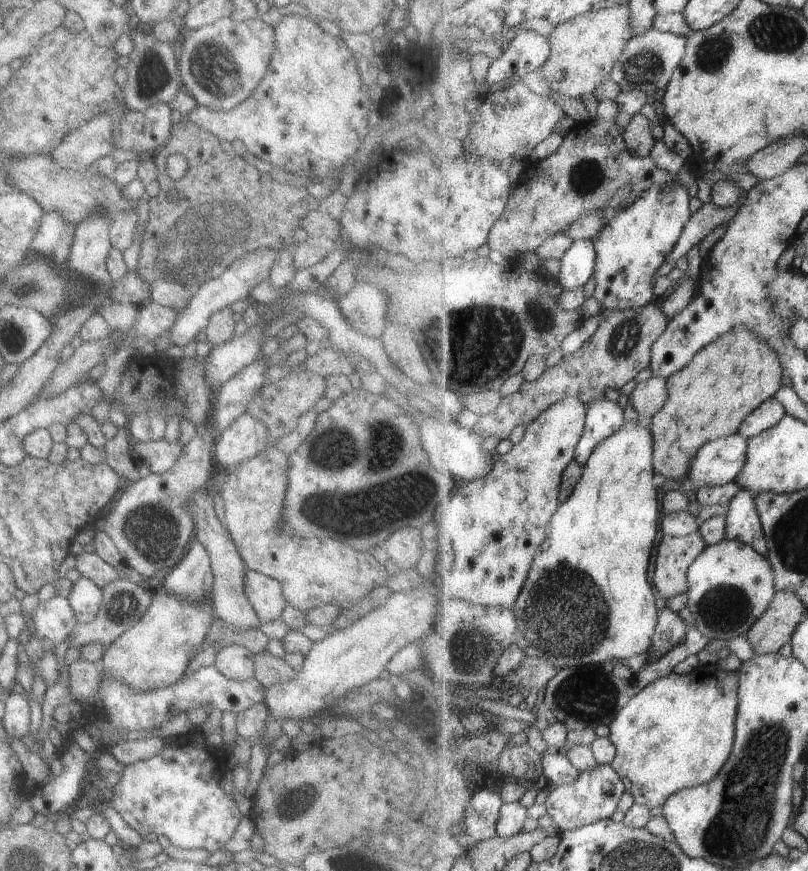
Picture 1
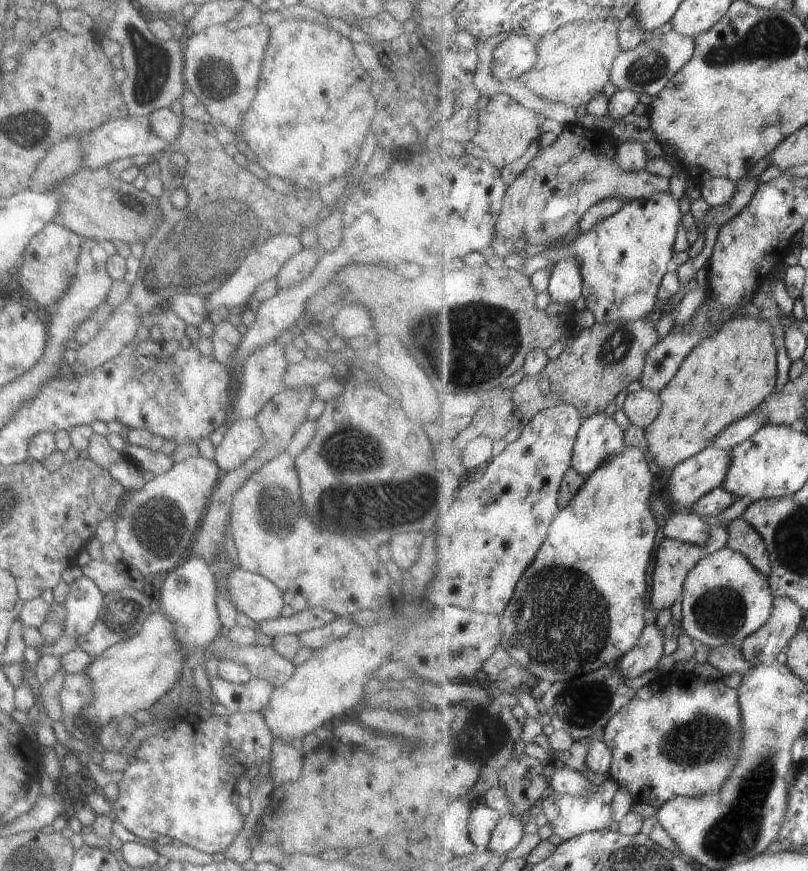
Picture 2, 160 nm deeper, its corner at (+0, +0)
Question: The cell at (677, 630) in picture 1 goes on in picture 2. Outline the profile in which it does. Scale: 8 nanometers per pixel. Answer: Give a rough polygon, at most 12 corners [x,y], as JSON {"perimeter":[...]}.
{"perimeter":[[647,625],[637,646],[612,665],[628,679],[657,669],[665,644]]}

